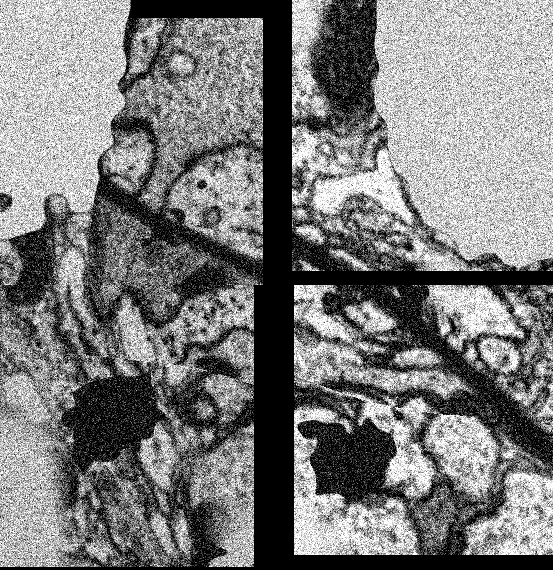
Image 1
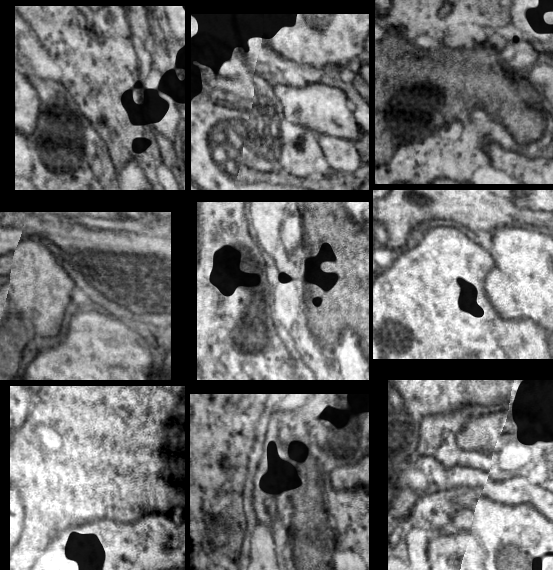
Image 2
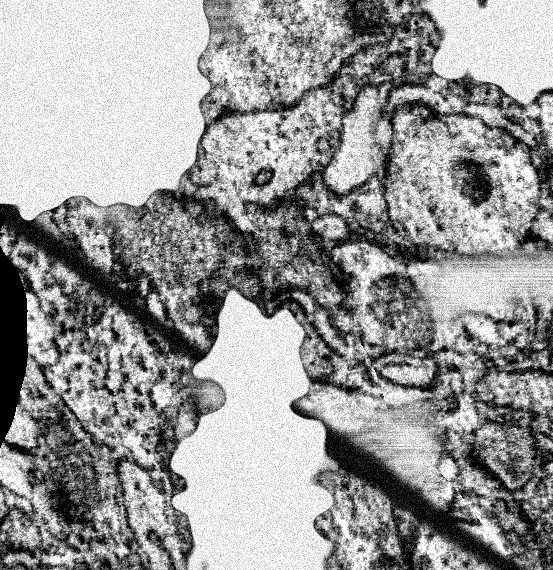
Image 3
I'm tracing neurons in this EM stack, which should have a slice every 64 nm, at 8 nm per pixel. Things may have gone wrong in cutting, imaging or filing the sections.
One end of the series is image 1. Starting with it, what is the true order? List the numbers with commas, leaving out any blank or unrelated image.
1, 2, 3

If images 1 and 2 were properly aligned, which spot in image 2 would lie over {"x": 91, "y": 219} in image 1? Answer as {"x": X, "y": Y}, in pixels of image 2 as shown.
{"x": 300, "y": 255}

